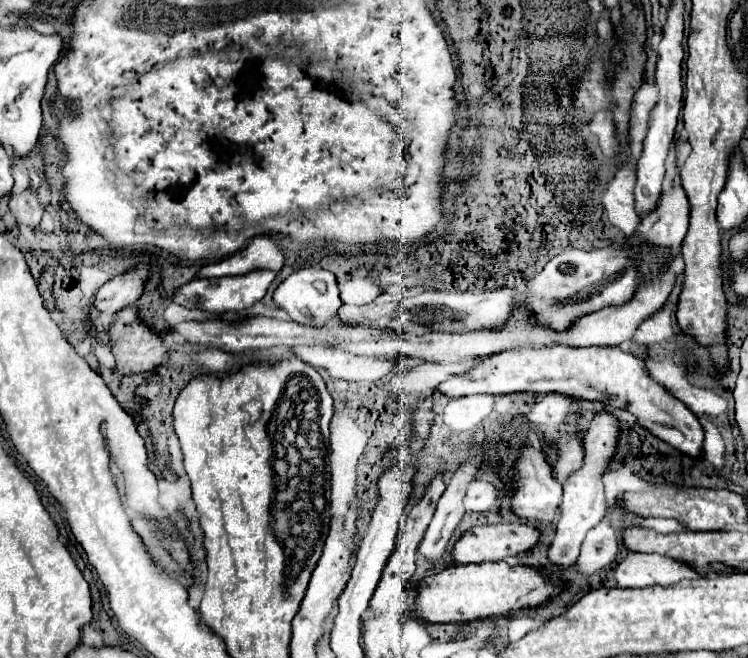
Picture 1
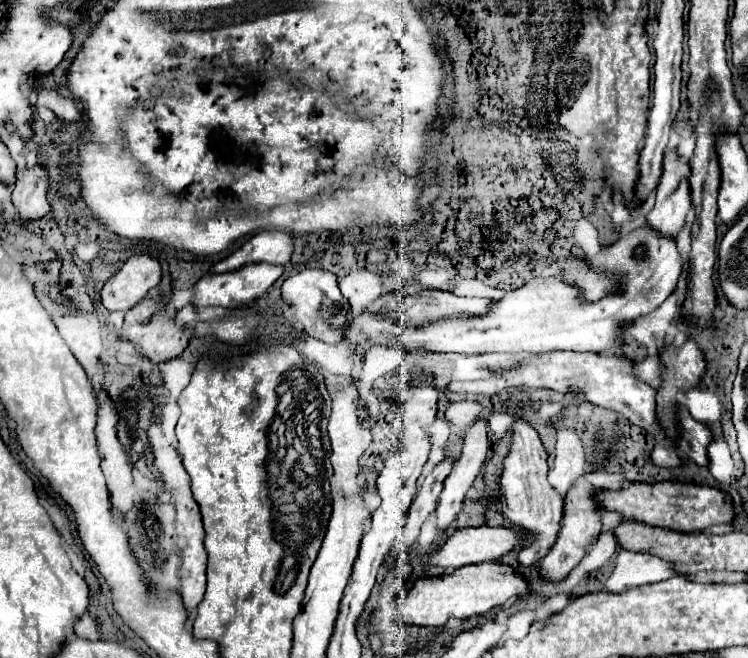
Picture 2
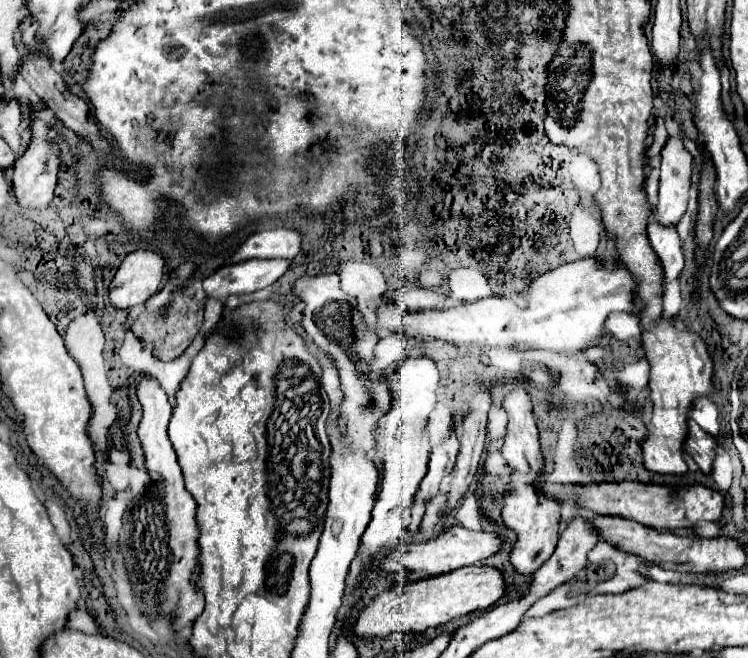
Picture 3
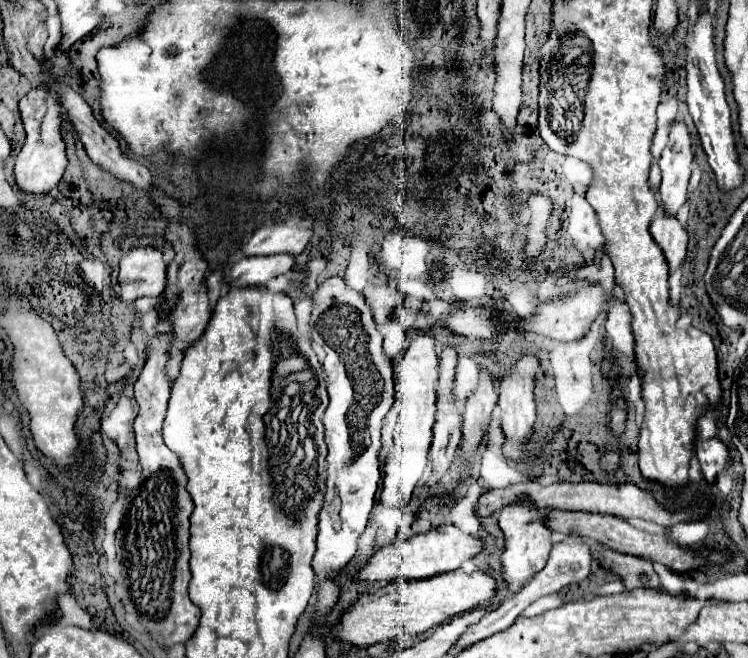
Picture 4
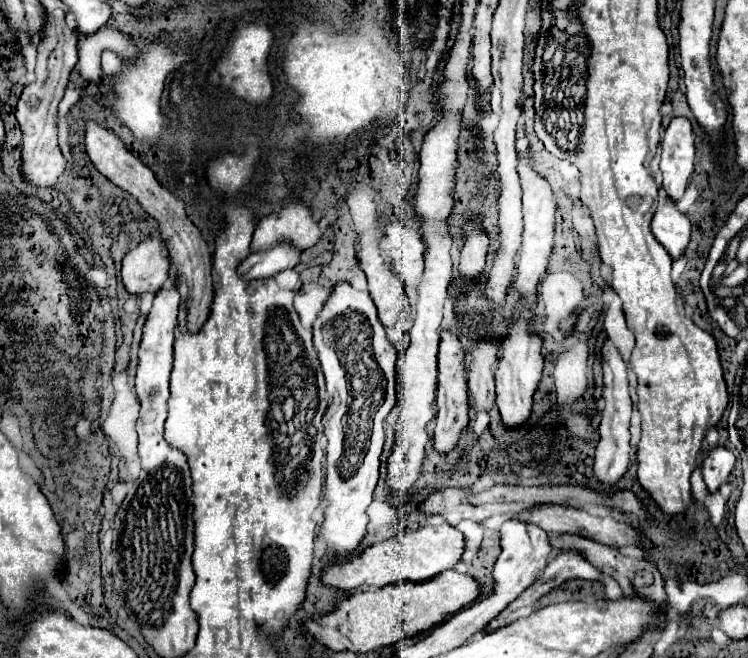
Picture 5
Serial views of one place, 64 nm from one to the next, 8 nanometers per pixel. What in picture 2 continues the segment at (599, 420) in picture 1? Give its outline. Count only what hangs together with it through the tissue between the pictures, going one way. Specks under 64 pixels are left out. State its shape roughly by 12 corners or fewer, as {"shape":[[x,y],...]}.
{"shape":[[578,478],[564,526],[540,562],[542,582],[562,582],[600,534],[596,488]]}

